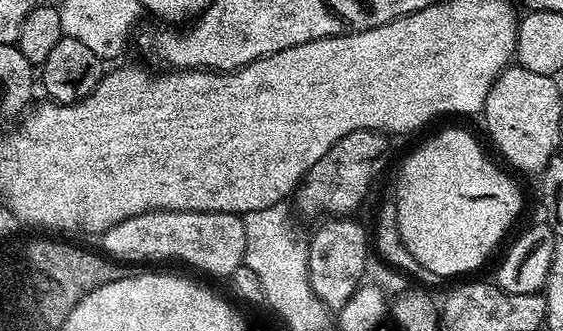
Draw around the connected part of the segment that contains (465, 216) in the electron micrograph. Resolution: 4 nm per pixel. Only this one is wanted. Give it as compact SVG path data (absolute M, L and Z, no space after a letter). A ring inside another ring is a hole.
M446 129L431 141L424 142L415 153L408 154L398 173L398 190L392 193L392 197L396 203L400 239L404 239L404 247L412 251L416 263L428 267L428 271L440 279L480 268L486 256L501 243L502 236L509 231L510 224L522 209L522 193L509 177L511 174L506 173L501 173L486 158L477 139L462 129Z

